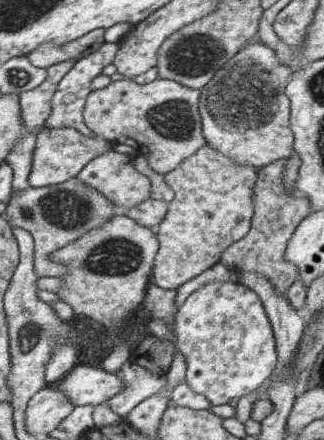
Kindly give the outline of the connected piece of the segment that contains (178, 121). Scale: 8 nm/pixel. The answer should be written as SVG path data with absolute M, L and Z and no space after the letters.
M131 78L112 81L107 87L93 90L86 99L82 113L85 125L96 135L114 144L130 145L136 154L146 157L150 168L157 173L173 171L184 159L206 144L203 119L198 108L200 89L191 89L170 79L157 78L144 85Z

